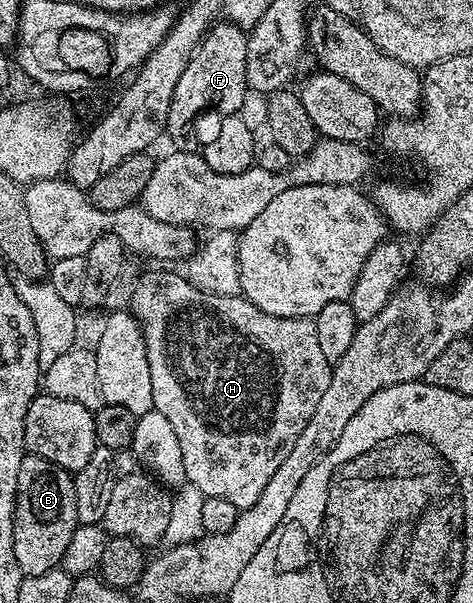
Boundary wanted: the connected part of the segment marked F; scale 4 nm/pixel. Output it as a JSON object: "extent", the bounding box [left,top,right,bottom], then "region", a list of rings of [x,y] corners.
{"extent":[165,20,248,151],"region":[[[228,20],[218,21],[205,31],[205,37],[197,45],[193,58],[183,68],[179,84],[175,84],[175,96],[171,96],[171,112],[167,112],[165,134],[173,141],[173,150],[196,151],[197,138],[193,135],[193,121],[204,110],[214,110],[217,116],[238,113],[247,95],[247,40],[248,33]]]}

